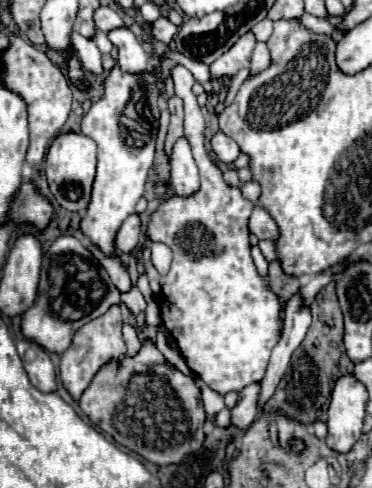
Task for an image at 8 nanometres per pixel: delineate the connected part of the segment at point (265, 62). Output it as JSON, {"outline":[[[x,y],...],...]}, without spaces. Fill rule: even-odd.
{"outline":[[[256,43],[254,51],[252,51],[252,63],[250,63],[250,73],[258,73],[262,69],[266,69],[270,65],[270,53],[266,43]]]}

